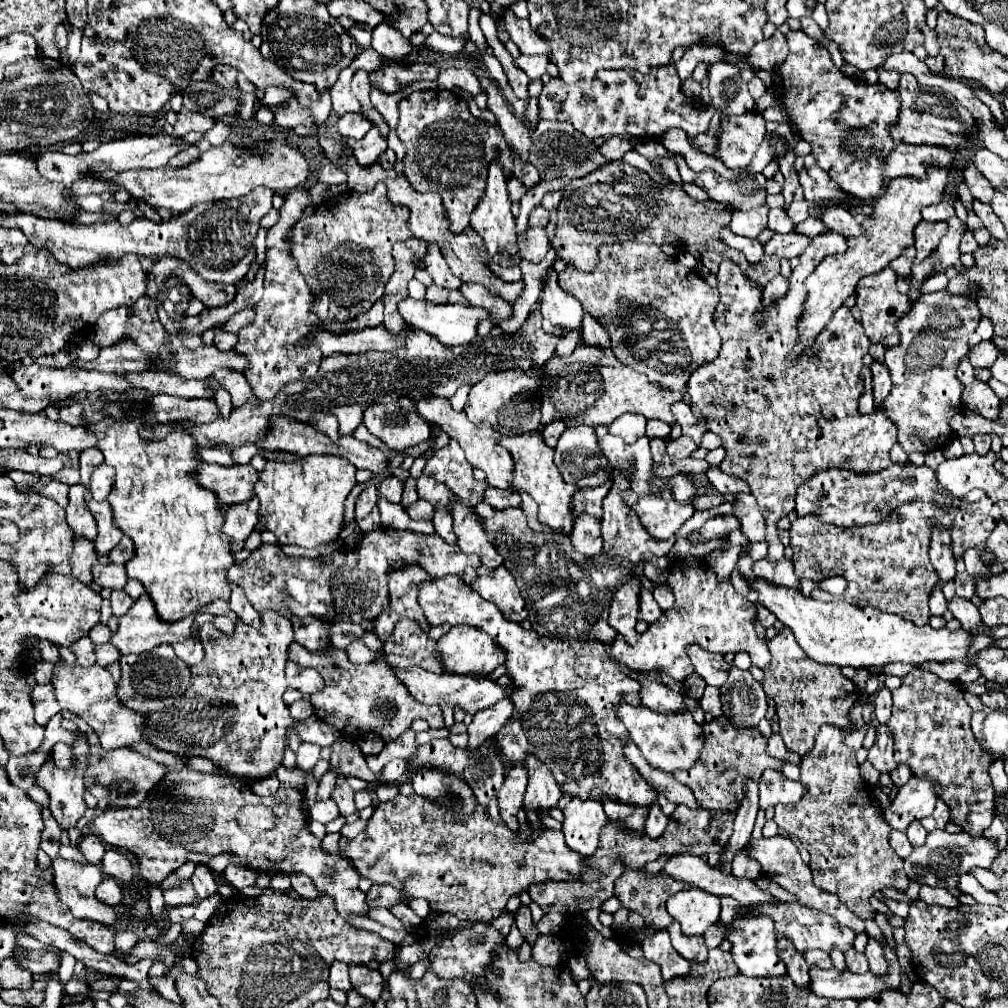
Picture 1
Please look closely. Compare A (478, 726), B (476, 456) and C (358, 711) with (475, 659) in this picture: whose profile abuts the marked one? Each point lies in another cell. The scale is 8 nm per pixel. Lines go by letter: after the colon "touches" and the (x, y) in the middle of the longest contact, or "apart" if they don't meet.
A: apart
B: apart
C: apart

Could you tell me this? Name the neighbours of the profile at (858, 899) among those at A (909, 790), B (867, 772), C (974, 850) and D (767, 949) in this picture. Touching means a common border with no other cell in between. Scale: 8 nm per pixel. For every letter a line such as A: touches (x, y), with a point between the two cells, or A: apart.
A: touches (886, 822)
B: touches (863, 778)
C: touches (905, 871)
D: apart

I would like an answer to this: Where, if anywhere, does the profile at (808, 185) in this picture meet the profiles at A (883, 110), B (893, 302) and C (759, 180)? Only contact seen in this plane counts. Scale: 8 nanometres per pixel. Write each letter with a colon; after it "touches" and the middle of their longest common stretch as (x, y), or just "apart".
A: touches (833, 181)
B: apart
C: apart

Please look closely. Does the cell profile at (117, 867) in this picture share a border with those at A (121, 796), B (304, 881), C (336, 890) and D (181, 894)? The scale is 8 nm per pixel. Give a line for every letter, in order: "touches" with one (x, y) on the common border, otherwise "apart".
A: apart
B: apart
C: touches (117, 848)
D: apart

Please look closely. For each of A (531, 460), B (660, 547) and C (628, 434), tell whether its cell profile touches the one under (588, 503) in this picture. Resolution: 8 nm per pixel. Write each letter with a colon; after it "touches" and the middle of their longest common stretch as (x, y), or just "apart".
A: touches (571, 503)
B: touches (604, 497)
C: apart

